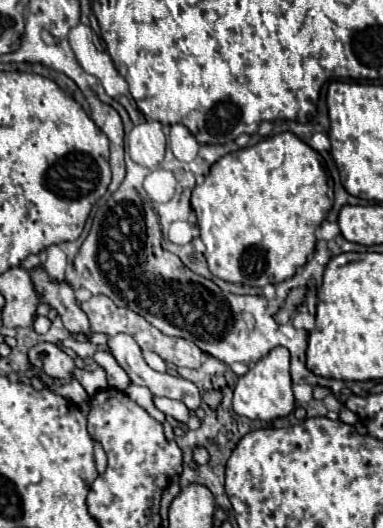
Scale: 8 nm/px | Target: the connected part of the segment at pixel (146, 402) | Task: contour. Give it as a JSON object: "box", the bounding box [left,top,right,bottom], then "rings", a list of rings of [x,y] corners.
{"box":[124,384,164,422],"rings":[[[128,384],[128,388],[124,390],[136,404],[140,404],[152,418],[156,418],[158,422],[164,422],[164,414],[154,406],[154,400],[152,400],[152,394],[148,388],[142,388],[142,386],[136,386],[136,384]]]}

